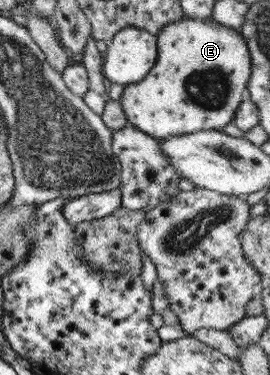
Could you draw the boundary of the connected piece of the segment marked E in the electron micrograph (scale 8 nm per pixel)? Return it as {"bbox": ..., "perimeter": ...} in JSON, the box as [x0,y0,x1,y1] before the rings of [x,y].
{"bbox":[118,17,251,140],"perimeter":[[[182,17],[162,26],[155,37],[155,64],[143,80],[124,85],[118,100],[127,122],[156,140],[168,136],[188,135],[200,130],[220,131],[231,123],[234,111],[244,100],[251,68],[248,47],[239,31],[224,27],[212,18],[198,21]]]}

